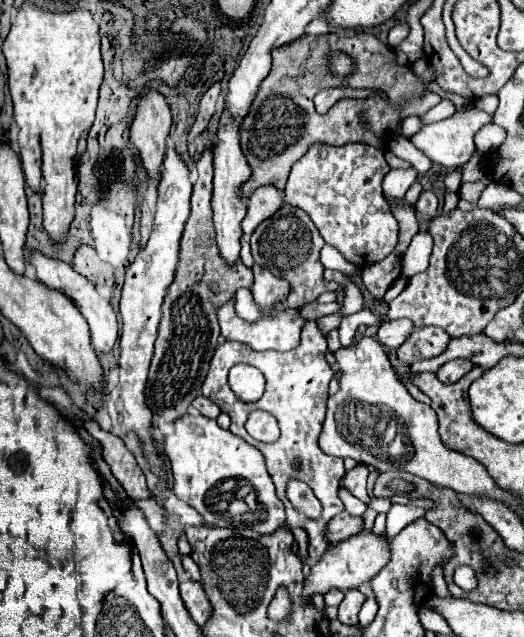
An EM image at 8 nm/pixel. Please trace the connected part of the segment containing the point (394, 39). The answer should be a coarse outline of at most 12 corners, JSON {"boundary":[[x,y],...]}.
{"boundary":[[407,25],[389,31],[389,45],[397,47],[407,35]]}

